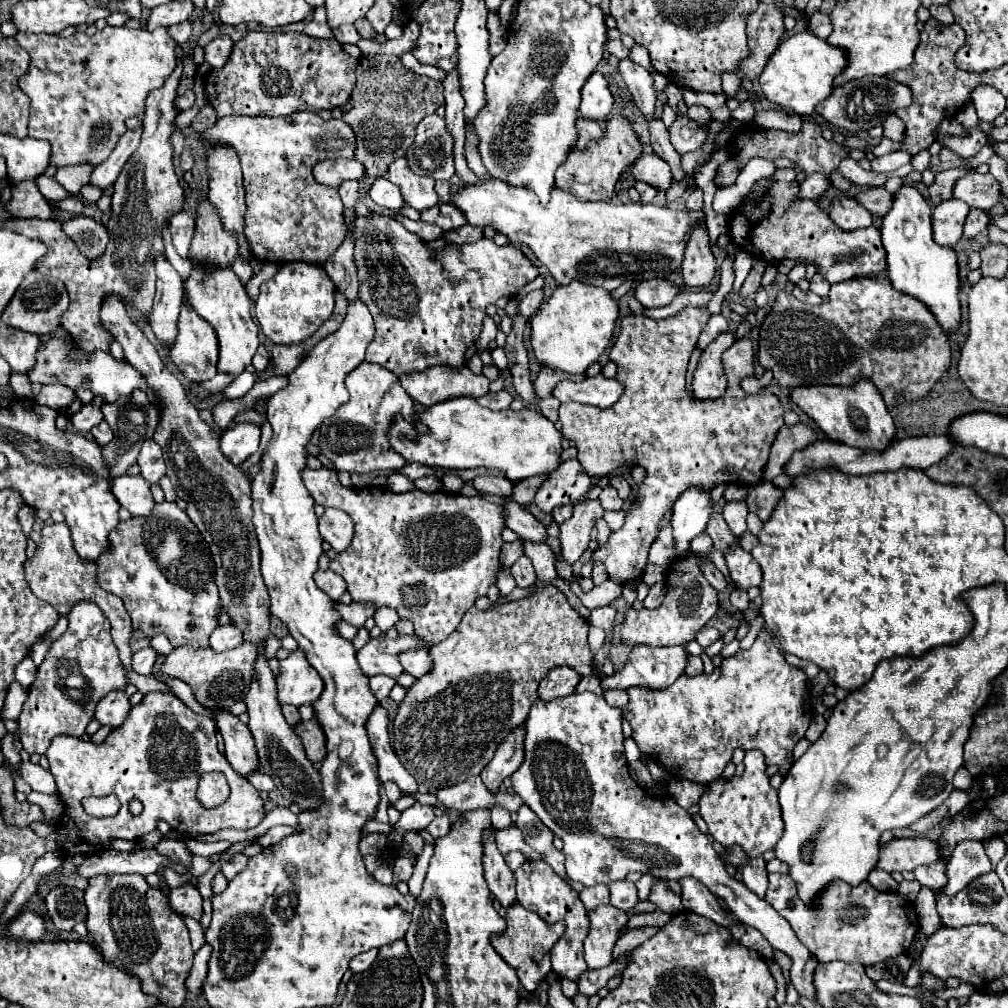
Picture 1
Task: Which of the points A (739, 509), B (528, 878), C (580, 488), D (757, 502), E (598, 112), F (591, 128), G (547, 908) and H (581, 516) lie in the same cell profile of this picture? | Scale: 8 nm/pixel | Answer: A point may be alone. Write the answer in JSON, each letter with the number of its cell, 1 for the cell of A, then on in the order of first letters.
{"A":1,"B":2,"C":3,"D":4,"E":5,"F":6,"G":2,"H":7}

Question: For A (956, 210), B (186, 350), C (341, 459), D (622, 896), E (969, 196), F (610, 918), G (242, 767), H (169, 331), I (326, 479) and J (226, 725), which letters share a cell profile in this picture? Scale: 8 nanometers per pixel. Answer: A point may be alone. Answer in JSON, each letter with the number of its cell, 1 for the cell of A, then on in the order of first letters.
{"A":1,"B":2,"C":3,"D":4,"E":5,"F":6,"G":7,"H":8,"I":9,"J":7}

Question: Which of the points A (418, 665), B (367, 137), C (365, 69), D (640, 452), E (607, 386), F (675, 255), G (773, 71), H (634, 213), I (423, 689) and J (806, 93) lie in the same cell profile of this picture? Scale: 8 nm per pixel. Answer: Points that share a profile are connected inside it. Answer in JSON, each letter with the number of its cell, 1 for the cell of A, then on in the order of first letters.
{"A":1,"B":2,"C":2,"D":3,"E":4,"F":5,"G":6,"H":5,"I":7,"J":6}

